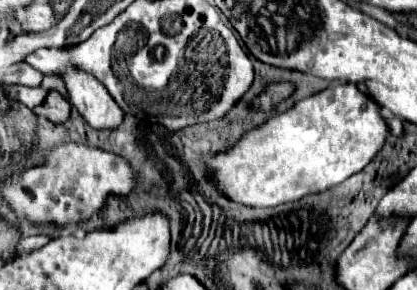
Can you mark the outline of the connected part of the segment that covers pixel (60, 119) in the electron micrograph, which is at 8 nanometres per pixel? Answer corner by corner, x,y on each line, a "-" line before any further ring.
53,90
53,92
49,92
47,100
41,106
33,108
33,112
37,116
47,118
53,124
63,124
69,118
69,114
71,114
71,106
69,106
69,102
59,92

